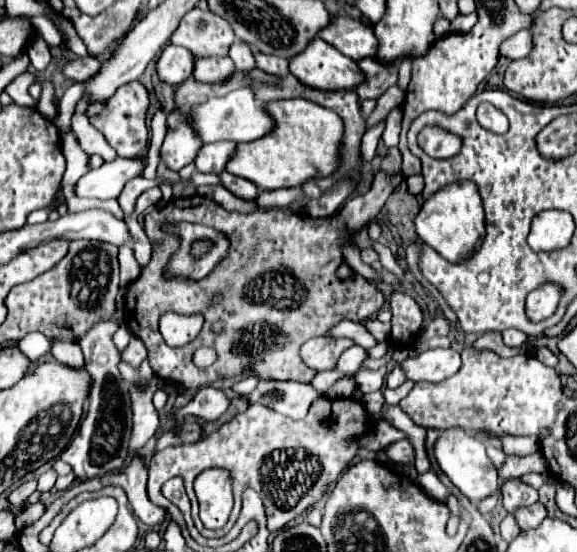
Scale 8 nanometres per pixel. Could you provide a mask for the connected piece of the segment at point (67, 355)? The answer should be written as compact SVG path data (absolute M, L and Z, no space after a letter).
M55 341L51 355L69 367L83 367L83 353L77 341Z

